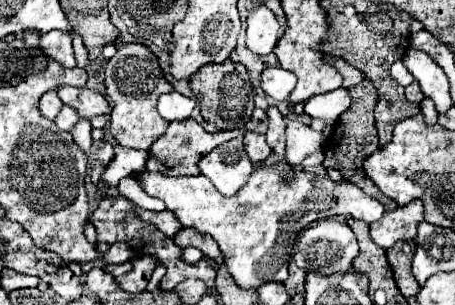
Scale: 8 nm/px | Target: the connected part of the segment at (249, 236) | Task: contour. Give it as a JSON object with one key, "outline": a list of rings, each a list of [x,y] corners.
{"outline":[[[275,165],[273,167],[257,167],[253,171],[253,175],[249,177],[249,181],[243,185],[243,189],[233,197],[223,197],[215,189],[215,185],[203,175],[197,175],[197,177],[167,177],[167,175],[143,171],[139,181],[141,181],[141,187],[143,187],[145,193],[165,201],[167,209],[177,215],[177,219],[183,223],[183,227],[191,227],[191,229],[195,229],[203,235],[211,235],[217,241],[217,245],[223,253],[223,261],[225,261],[227,271],[231,273],[235,283],[243,289],[257,289],[263,283],[269,283],[269,281],[283,283],[287,279],[287,263],[289,263],[289,257],[291,257],[291,249],[293,249],[293,245],[299,237],[299,231],[303,231],[309,223],[313,223],[317,219],[335,217],[335,215],[345,215],[345,217],[353,215],[355,219],[373,223],[373,221],[381,219],[383,211],[385,211],[379,201],[375,201],[373,197],[363,193],[357,185],[353,185],[349,181],[337,183],[337,181],[331,181],[327,175],[297,171],[295,183],[287,185],[279,177]]]}

